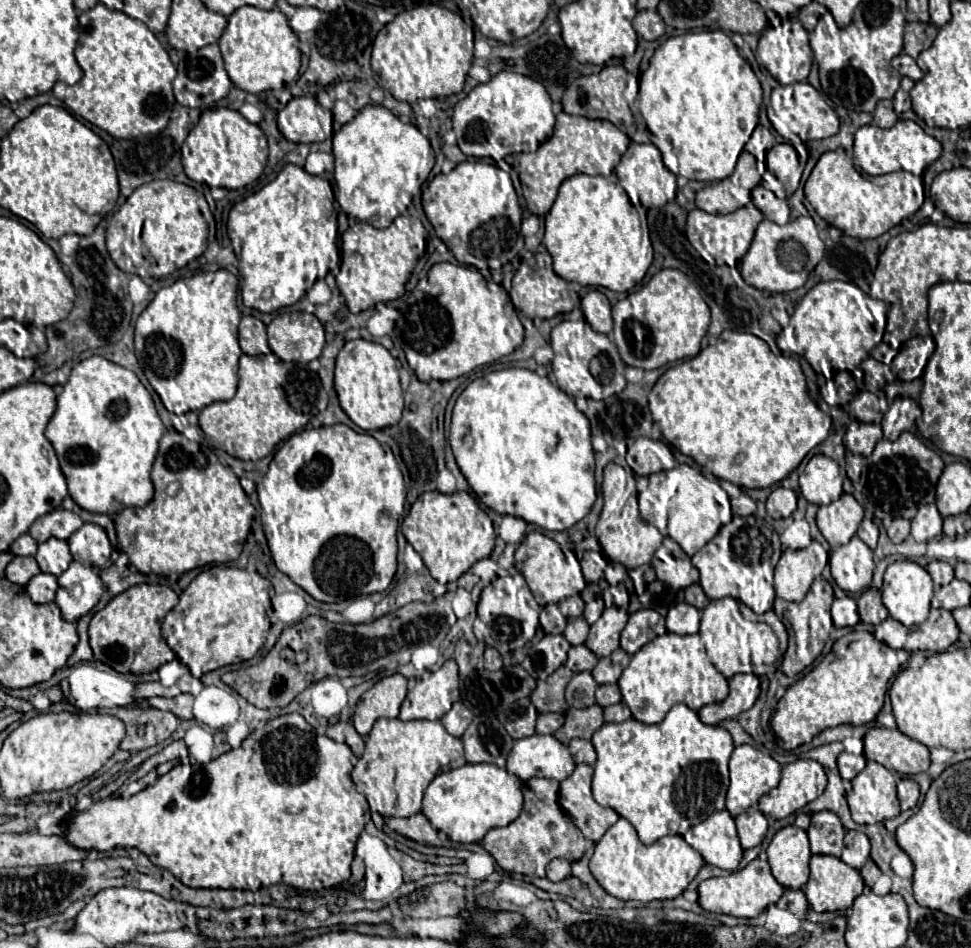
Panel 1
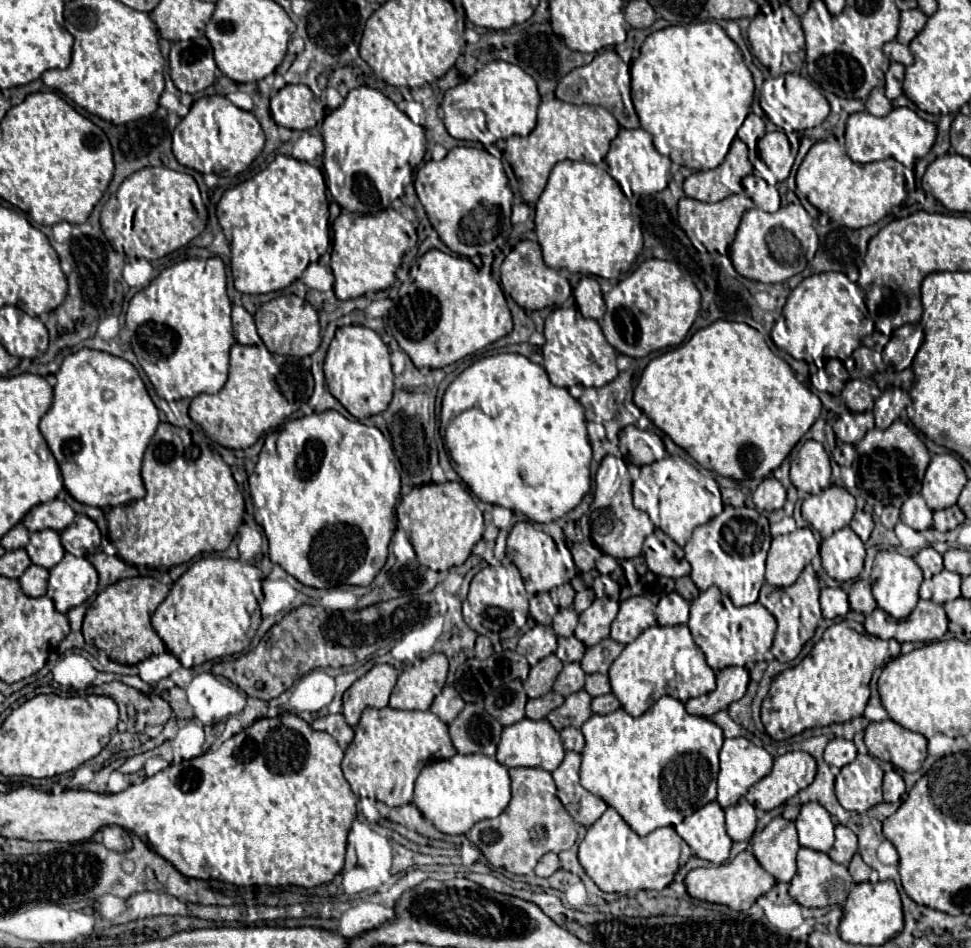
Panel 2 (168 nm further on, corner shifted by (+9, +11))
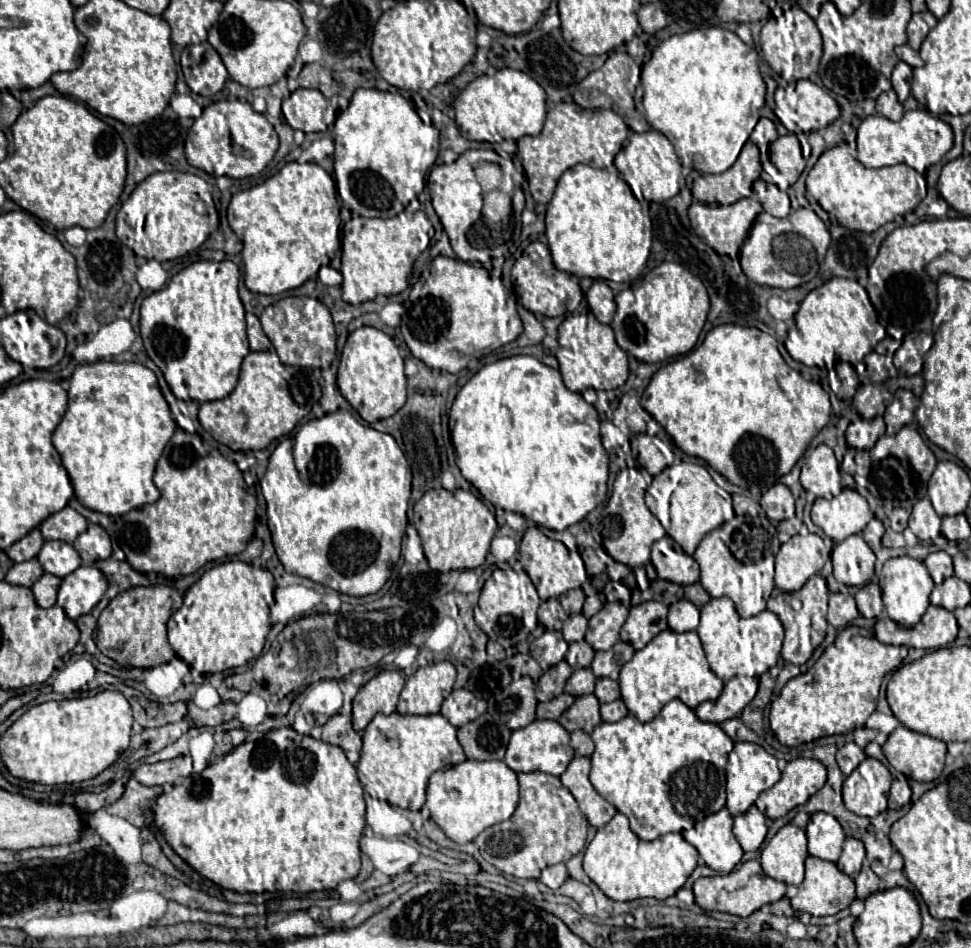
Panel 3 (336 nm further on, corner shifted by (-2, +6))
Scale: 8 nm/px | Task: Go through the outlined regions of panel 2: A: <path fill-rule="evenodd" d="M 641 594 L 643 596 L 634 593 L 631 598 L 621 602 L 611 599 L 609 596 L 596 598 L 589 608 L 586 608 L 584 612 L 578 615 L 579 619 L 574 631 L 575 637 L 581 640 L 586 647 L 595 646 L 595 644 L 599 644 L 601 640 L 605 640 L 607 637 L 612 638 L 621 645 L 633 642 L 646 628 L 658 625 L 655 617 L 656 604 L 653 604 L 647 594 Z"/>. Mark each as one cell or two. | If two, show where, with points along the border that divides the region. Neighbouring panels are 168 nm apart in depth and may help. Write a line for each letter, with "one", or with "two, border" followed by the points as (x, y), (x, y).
A: two, border (620, 602), (616, 616), (609, 626), (610, 636)

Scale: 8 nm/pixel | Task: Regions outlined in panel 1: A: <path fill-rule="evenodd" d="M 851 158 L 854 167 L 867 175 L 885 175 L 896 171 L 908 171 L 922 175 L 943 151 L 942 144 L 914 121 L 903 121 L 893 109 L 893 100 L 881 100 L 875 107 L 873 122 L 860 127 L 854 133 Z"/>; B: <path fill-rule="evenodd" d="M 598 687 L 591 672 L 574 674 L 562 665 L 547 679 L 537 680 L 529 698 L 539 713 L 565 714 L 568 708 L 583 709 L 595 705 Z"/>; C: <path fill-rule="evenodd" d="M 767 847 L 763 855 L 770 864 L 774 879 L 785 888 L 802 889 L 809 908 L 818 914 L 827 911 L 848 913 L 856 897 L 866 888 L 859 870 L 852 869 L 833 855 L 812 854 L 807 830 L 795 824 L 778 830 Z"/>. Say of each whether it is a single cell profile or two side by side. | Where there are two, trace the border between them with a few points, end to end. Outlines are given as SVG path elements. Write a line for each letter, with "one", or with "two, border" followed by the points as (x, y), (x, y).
A: two, border (899, 120), (887, 128), (872, 122)
B: two, border (574, 674), (569, 679), (564, 690), (564, 699), (569, 707)
C: two, border (813, 854), (808, 861), (809, 874), (802, 889)

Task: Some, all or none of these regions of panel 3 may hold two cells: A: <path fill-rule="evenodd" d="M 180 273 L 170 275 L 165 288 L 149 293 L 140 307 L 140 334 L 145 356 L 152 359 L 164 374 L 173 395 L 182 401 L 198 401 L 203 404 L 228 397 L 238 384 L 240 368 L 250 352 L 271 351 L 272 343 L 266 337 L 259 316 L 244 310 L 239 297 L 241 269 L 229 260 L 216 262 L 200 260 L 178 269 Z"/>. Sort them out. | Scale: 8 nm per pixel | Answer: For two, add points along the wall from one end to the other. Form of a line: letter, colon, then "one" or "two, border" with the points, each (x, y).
A: two, border (245, 312), (246, 337), (248, 348), (251, 351)

